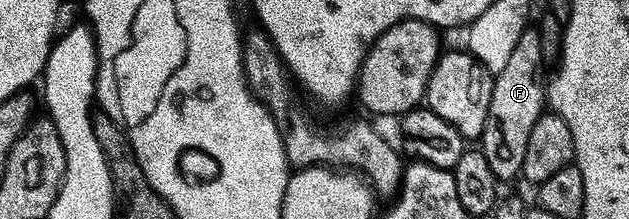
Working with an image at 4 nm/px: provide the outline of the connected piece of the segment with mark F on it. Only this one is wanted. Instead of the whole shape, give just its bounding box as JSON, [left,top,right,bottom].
[480,27,547,183]

